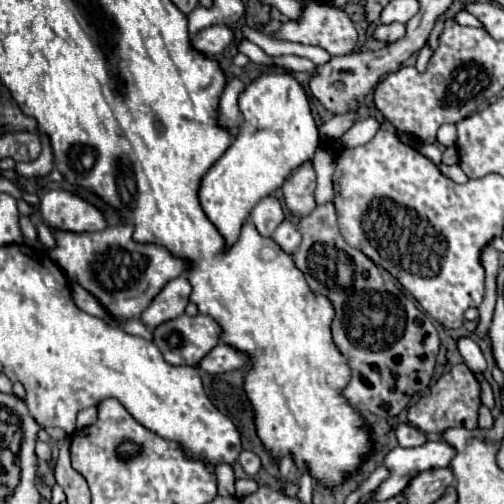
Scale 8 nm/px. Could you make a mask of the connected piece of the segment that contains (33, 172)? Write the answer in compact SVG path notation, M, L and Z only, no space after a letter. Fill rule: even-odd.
M40 135L42 139L42 153L36 161L30 163L18 163L16 173L22 177L46 177L54 169L54 153L50 147L48 135Z

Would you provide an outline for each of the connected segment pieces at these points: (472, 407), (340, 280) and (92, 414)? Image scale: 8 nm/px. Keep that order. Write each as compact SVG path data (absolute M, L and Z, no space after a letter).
M454 365L448 373L444 373L432 387L430 393L422 395L418 403L408 409L408 421L418 427L422 433L438 435L450 427L478 429L478 409L480 409L480 383L474 373L464 365Z
M326 203L316 207L308 217L296 223L296 229L302 235L302 243L294 253L294 265L304 273L310 291L328 297L334 307L332 339L336 349L340 349L340 353L348 359L348 367L352 373L348 385L342 389L342 397L350 405L364 407L378 417L396 417L402 409L408 407L408 403L414 401L418 393L422 393L428 387L432 379L440 347L438 331L432 325L432 321L404 295L396 279L386 275L362 251L350 247L342 239L336 219L338 215L334 205Z
M88 407L88 409L82 409L78 413L78 419L76 419L76 429L84 429L88 425L94 425L96 423L96 417L98 417L98 409L96 407Z

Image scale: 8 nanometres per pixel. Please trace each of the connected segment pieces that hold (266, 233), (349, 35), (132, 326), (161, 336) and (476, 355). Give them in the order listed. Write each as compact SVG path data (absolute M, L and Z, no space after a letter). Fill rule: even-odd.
M264 197L252 211L250 219L252 225L256 227L256 231L262 237L272 237L272 233L276 231L276 225L280 225L280 221L284 221L284 211L278 199L274 197Z
M308 1L302 9L302 19L298 23L296 21L284 23L278 31L272 33L272 37L284 39L284 41L296 41L296 43L304 43L304 45L318 45L318 47L326 49L330 55L348 55L356 47L358 33L354 29L350 17L342 9L328 7L318 1Z
M132 319L132 321L124 323L122 327L124 327L124 331L130 333L130 335L140 335L140 337L144 337L144 339L152 339L152 333L150 333L138 319Z
M180 315L172 321L166 321L164 325L158 325L154 329L154 343L160 349L160 353L164 355L164 359L170 365L192 365L196 367L218 343L220 343L220 335L222 335L222 327L210 317L210 315Z
M462 337L458 339L458 349L460 349L460 355L464 359L464 363L474 371L474 373L484 373L486 371L486 359L478 347L478 343L474 339L468 339L468 337Z

